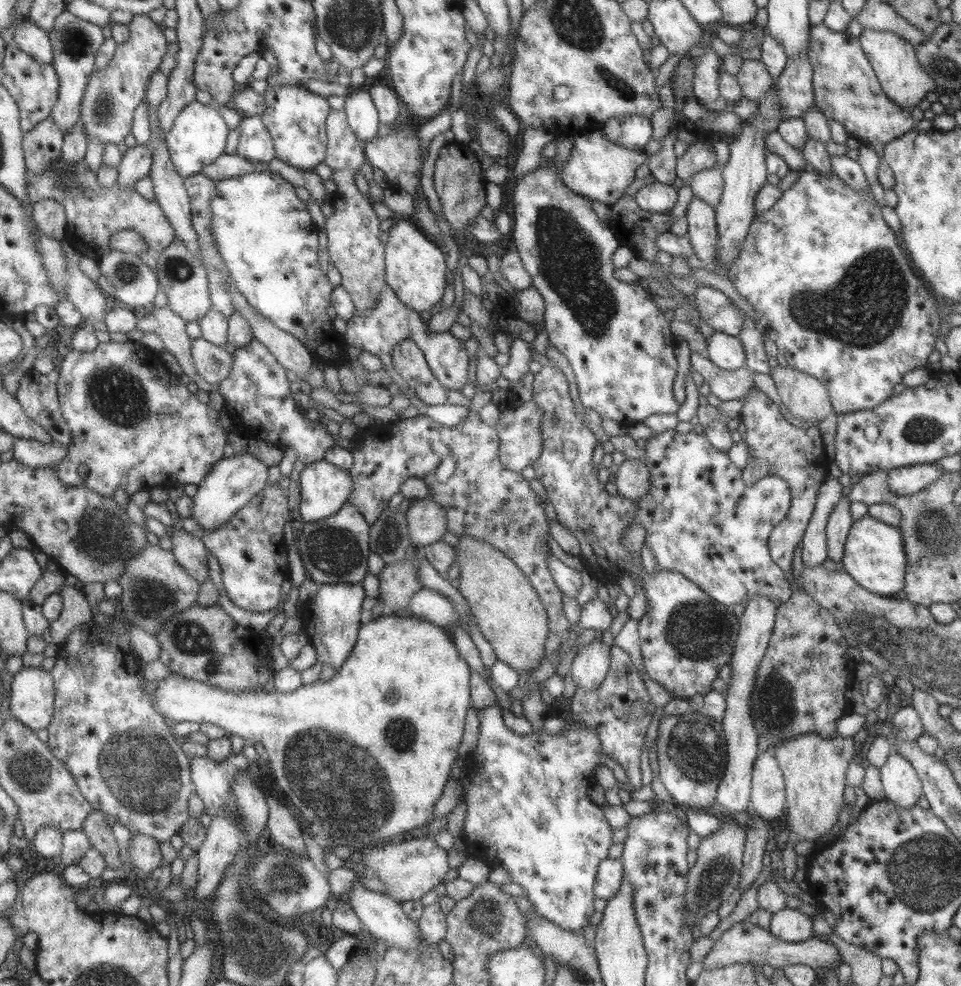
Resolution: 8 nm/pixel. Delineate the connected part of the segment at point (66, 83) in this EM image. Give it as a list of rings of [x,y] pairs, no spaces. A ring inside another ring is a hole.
[[[65,11],[56,22],[56,27],[50,32],[54,46],[53,66],[60,76],[60,95],[57,104],[52,108],[53,117],[60,129],[67,134],[77,126],[82,115],[82,104],[91,75],[96,71],[96,56],[106,41],[109,32],[98,24],[83,20],[69,11]]]

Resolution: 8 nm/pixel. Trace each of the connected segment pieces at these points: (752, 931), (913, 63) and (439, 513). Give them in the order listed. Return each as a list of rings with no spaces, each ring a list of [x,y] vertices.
[[[744,919],[726,929],[719,940],[713,941],[711,950],[705,954],[698,969],[723,968],[727,964],[753,963],[758,965],[767,964],[773,969],[794,964],[804,964],[811,968],[827,967],[836,968],[841,964],[840,956],[831,942],[821,940],[818,936],[797,943],[785,943],[769,934],[768,929],[763,929]]]
[[[862,29],[858,36],[860,46],[865,56],[869,59],[875,76],[880,82],[880,87],[900,107],[911,107],[917,105],[925,98],[927,92],[935,90],[935,81],[920,67],[915,56],[915,46],[894,32],[884,30]]]
[[[429,496],[413,500],[405,514],[406,530],[414,546],[422,548],[441,541],[446,531],[445,511]]]

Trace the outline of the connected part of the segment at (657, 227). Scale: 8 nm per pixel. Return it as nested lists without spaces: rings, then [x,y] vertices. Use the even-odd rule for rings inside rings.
[[[623,195],[611,204],[608,228],[613,230],[620,246],[627,246],[634,257],[647,263],[655,261],[658,248],[655,241],[670,230],[675,220],[669,213],[649,213],[639,209],[633,196]]]

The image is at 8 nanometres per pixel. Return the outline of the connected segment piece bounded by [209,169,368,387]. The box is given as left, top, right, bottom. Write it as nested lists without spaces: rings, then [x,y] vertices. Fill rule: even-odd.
[[[269,169],[260,170],[259,172],[247,172],[235,177],[230,177],[224,180],[219,180],[216,182],[216,191],[213,192],[213,199],[211,204],[209,204],[209,210],[212,213],[212,226],[209,229],[211,236],[213,236],[213,242],[217,246],[217,252],[220,253],[221,260],[224,262],[225,269],[227,270],[229,277],[234,282],[234,287],[240,292],[241,296],[245,297],[246,303],[249,307],[256,312],[257,315],[269,320],[277,329],[281,330],[283,333],[287,333],[291,337],[295,337],[299,343],[301,343],[309,354],[311,354],[316,360],[328,365],[329,367],[337,367],[342,364],[348,364],[351,372],[355,375],[355,378],[360,381],[361,387],[365,386],[366,376],[368,370],[361,366],[357,357],[348,358],[345,355],[345,347],[348,345],[344,336],[337,334],[332,326],[332,319],[329,318],[327,314],[327,306],[330,305],[330,294],[332,291],[332,285],[327,281],[326,272],[322,272],[319,268],[319,262],[317,262],[317,234],[319,229],[311,222],[311,218],[308,214],[305,202],[302,202],[297,198],[294,186],[287,183],[280,174],[271,172]]]

